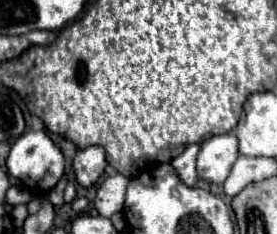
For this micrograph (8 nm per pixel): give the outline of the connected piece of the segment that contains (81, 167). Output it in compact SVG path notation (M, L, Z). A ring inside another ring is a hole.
M100 145L78 149L72 165L74 165L74 173L76 173L78 183L82 187L90 187L104 173L104 167L106 167L104 149Z

